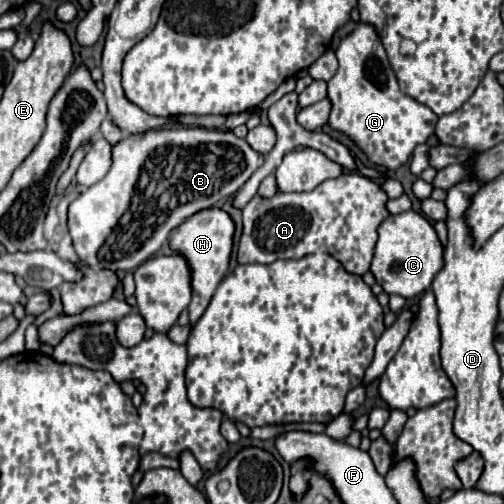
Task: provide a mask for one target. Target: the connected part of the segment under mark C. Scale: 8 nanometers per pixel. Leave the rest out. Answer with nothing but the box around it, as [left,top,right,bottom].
[370,210,444,298]

